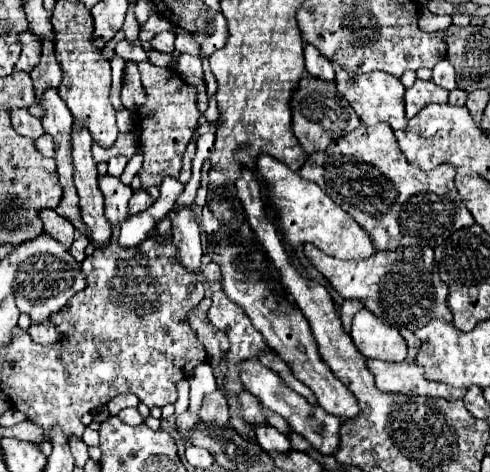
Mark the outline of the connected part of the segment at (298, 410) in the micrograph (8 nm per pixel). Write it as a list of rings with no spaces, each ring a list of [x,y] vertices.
[[[247,360],[247,364],[243,364],[243,372],[239,372],[239,376],[241,376],[241,382],[245,384],[245,388],[249,388],[261,400],[263,406],[281,414],[287,420],[287,424],[297,434],[307,438],[307,442],[313,448],[317,448],[321,454],[335,454],[335,450],[339,446],[339,418],[337,416],[327,414],[321,406],[309,404],[303,396],[293,392],[271,368],[263,366],[259,360]]]

